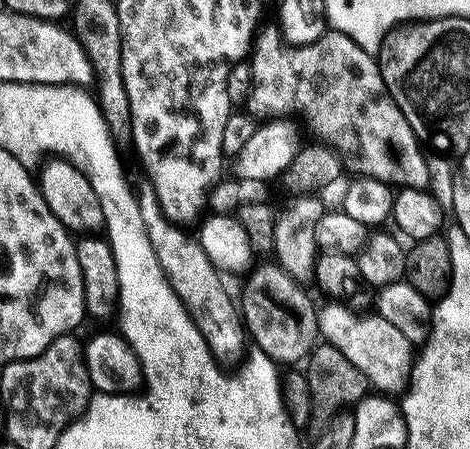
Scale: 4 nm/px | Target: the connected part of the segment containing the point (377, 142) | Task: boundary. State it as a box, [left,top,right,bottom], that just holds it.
[248,26,428,191]

